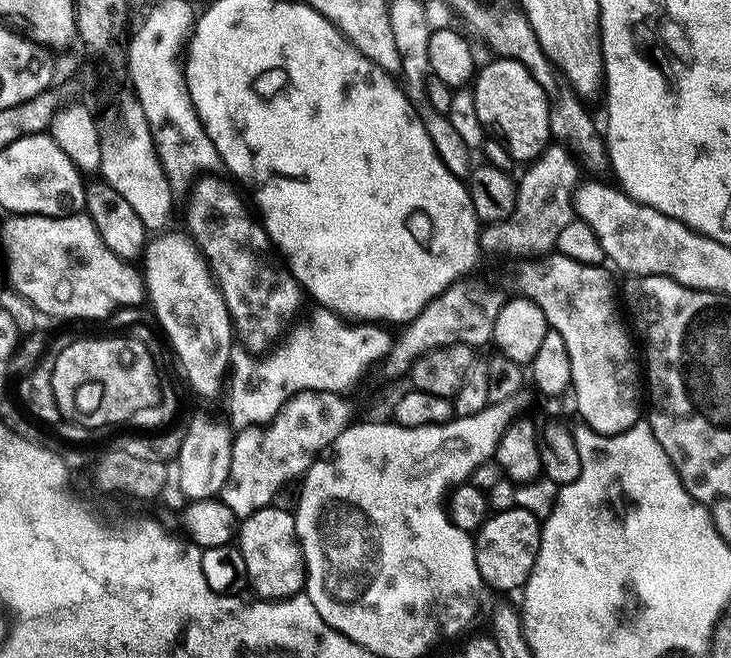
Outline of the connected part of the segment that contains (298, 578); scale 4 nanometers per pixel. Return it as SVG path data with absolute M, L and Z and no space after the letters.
M269 506L243 517L238 524L238 547L246 562L251 591L261 600L288 600L306 588L304 552L296 537L296 518L291 511Z

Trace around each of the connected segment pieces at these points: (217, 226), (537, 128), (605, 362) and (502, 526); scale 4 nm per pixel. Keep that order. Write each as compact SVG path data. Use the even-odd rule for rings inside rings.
M216 174L196 176L187 189L187 192L189 191L188 205L184 208L184 224L188 227L187 235L199 249L200 255L204 257L216 287L219 288L225 304L229 308L235 339L249 353L264 354L289 331L288 323L299 314L300 303L306 300L306 293L283 263L275 264L267 256L270 241L263 223L253 215L250 208L250 213L248 213L243 198L231 188L233 185L227 179L224 180L219 180Z
M503 58L489 59L489 64L479 69L474 77L474 87L471 89L474 98L474 110L478 110L478 118L484 123L485 129L492 128L505 148L517 162L531 162L548 147L552 131L548 125L548 103L546 94L542 94L542 86L534 82L530 70L522 66L517 60L505 60Z
M552 252L546 257L530 259L528 271L528 300L535 302L547 318L549 327L565 339L570 355L572 392L585 427L603 436L624 433L642 416L644 382L639 361L632 359L632 344L616 306L618 294L605 267L574 262Z
M519 507L505 512L493 511L489 515L487 522L474 533L478 570L489 589L497 588L500 594L523 589L530 578L530 570L534 570L534 558L538 558L541 527L540 518Z

